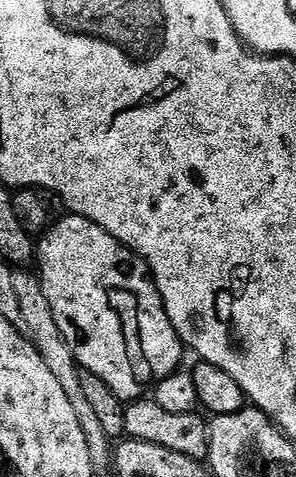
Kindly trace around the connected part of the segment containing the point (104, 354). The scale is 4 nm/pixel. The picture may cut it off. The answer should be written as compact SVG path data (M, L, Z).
M68 213L65 216L65 219L57 218L38 239L40 284L42 293L46 293L50 301L54 321L58 321L58 333L66 337L66 345L70 345L77 364L100 377L119 400L141 398L157 377L175 372L181 366L180 354L185 354L186 348L180 342L143 259L128 247L108 251L107 245L113 240L106 229L81 215Z

